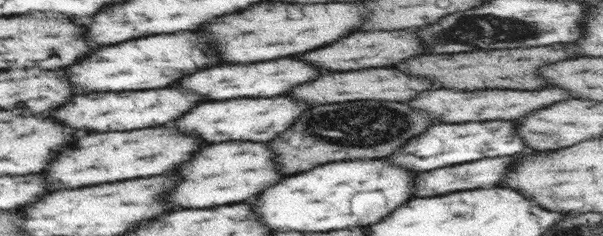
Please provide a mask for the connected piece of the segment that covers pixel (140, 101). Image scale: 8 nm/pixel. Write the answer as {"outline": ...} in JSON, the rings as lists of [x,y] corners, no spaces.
{"outline":[[[152,89],[152,91],[122,91],[122,93],[100,93],[100,95],[78,95],[66,101],[58,109],[50,111],[48,117],[60,121],[62,125],[70,125],[72,129],[90,129],[90,131],[132,131],[154,125],[164,125],[184,111],[196,107],[200,97],[190,91],[180,89]]]}

